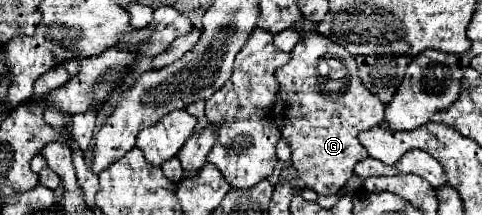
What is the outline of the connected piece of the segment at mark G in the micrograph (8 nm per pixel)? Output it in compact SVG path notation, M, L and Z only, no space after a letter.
M304 17L296 25L296 29L302 29L302 41L292 49L290 63L286 63L276 71L276 79L280 83L280 95L274 109L276 109L278 129L286 139L286 143L290 143L292 163L298 175L306 181L306 187L314 189L318 195L336 195L354 175L354 165L368 157L366 149L358 143L356 135L364 129L374 127L384 119L384 103L362 85L354 57L328 37L314 33L312 31L314 25L316 23L304 21Z

